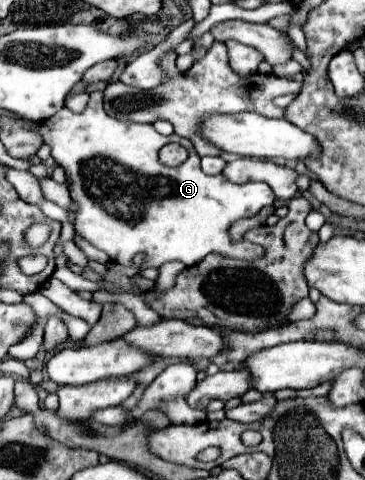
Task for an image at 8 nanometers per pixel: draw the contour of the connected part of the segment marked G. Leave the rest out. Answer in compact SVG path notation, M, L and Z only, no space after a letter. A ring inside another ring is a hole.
M91 93L89 107L83 113L73 113L67 107L57 111L57 115L33 123L33 127L41 133L43 141L51 147L53 159L65 169L71 199L77 203L75 211L75 231L93 243L93 247L105 251L113 263L131 265L137 253L145 253L147 261L141 269L161 267L167 261L181 261L187 267L197 265L205 255L219 253L229 259L255 261L265 255L261 245L253 245L247 241L233 241L229 237L229 227L239 221L259 213L261 207L273 205L275 195L267 183L243 183L237 185L225 175L205 175L199 165L199 155L193 149L189 139L179 135L159 135L153 125L145 123L125 123L109 117L103 111L101 93ZM167 143L183 143L189 157L179 167L167 167L159 161L159 149Z

